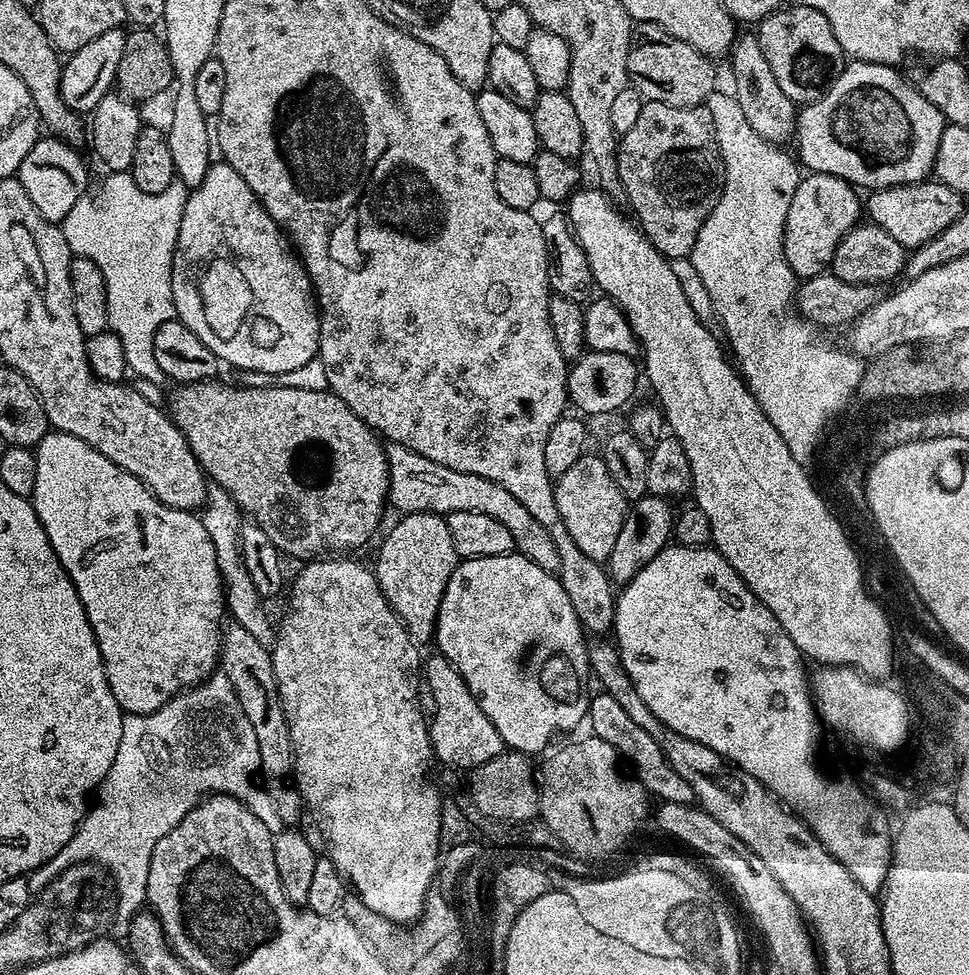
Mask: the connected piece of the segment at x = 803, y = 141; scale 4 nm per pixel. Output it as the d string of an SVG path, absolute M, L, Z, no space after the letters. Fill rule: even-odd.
M852 60L845 63L823 96L819 96L813 104L805 104L799 109L794 137L795 155L809 173L836 175L860 190L918 184L933 175L938 142L942 142L946 127L944 115L938 106L922 96L915 83L907 84L896 71L891 64Z

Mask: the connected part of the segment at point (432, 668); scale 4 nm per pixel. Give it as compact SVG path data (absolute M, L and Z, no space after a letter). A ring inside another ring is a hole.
M433 654L422 664L422 680L433 692L438 714L434 714L434 728L430 737L434 738L433 748L436 757L452 770L471 770L482 766L482 762L490 762L502 751L500 735L494 730L494 722L482 714L474 694L466 686L462 674L450 663L445 656Z

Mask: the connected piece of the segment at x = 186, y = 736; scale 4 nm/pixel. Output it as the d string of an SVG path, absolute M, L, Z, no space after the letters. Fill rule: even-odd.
M213 671L204 683L180 692L150 714L125 715L122 738L118 742L118 750L111 758L112 764L108 772L95 789L96 800L94 796L94 803L85 811L74 838L70 838L70 842L66 842L66 846L62 846L62 850L58 850L54 858L28 873L26 879L33 893L41 892L46 885L54 882L59 872L66 871L72 864L95 862L107 873L111 883L112 880L116 883L121 910L128 912L127 914L138 912L148 898L146 882L154 846L158 846L162 837L170 834L170 830L174 830L174 826L178 826L178 822L186 818L193 806L209 794L242 798L252 811L264 817L264 823L272 833L281 831L282 825L275 806L258 783L260 755L258 738L254 738L254 726L244 717L244 711L236 700L236 691L230 686L223 671Z

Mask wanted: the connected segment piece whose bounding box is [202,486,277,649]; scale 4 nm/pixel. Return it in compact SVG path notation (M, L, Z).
M212 486L208 490L206 507L202 512L202 519L206 526L206 534L210 534L210 542L214 542L214 558L218 558L218 570L220 580L224 583L224 603L229 617L248 633L263 648L271 649L276 642L277 629L272 627L265 617L264 605L258 590L247 573L246 564L243 561L243 550L240 545L240 527L242 525L242 513L240 507L226 494L226 490Z

